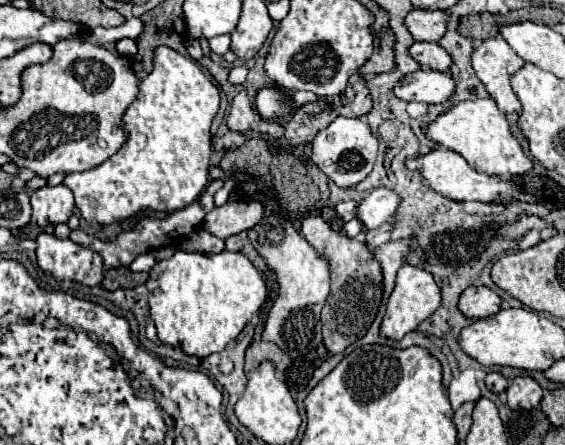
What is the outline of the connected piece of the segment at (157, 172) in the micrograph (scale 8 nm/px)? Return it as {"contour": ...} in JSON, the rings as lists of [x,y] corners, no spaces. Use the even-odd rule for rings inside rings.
{"contour":[[[159,46],[155,50],[153,72],[145,80],[141,80],[137,100],[127,108],[123,116],[125,130],[129,134],[127,142],[115,156],[111,156],[103,164],[85,172],[73,172],[63,180],[63,184],[73,190],[75,204],[81,216],[87,222],[111,224],[115,220],[129,218],[145,208],[157,212],[175,212],[195,202],[208,185],[209,146],[211,146],[209,128],[217,110],[219,110],[219,90],[211,82],[211,78],[203,74],[199,64],[191,58],[173,52],[167,46]]]}

